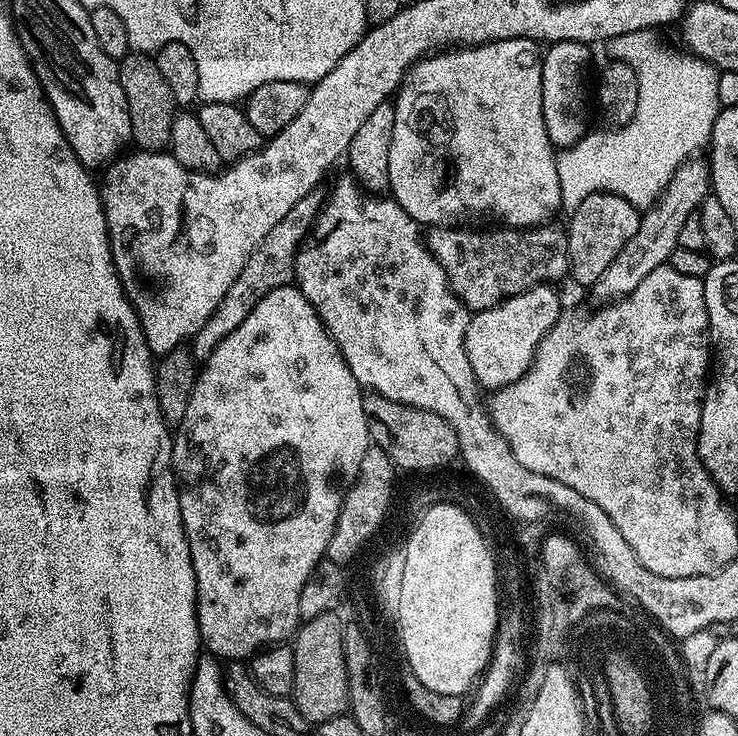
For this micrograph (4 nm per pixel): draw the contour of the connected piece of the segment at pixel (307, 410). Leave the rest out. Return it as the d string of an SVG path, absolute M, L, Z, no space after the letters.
M291 283L270 290L270 294L266 294L266 298L262 298L258 306L250 310L250 314L246 314L242 324L230 330L230 334L226 334L226 338L222 338L222 342L218 342L207 360L203 361L196 377L196 385L190 394L190 403L186 406L186 415L174 432L172 467L176 469L184 533L190 546L190 562L194 566L200 643L221 661L247 661L257 652L287 641L301 623L298 598L302 598L302 586L306 586L306 578L310 578L312 571L325 559L330 534L334 534L345 491L356 480L362 466L362 454L366 454L370 447L364 397L360 383L356 381L354 374L350 374L346 358L342 358L334 338L318 318L314 306L310 306L299 287Z

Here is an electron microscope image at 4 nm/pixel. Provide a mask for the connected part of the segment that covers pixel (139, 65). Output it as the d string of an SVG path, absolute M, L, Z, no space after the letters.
M129 50L118 63L126 106L130 110L131 143L146 152L165 151L170 142L170 126L174 126L178 105L174 94L170 94L166 78L162 78L162 70L158 70L155 55Z

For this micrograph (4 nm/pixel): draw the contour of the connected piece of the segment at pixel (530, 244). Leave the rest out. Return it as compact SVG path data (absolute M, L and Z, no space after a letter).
M556 222L538 224L534 228L493 227L493 232L471 232L468 226L432 226L427 229L426 243L434 258L446 270L446 278L454 294L472 312L481 312L522 294L539 284L552 284L569 275L568 234Z

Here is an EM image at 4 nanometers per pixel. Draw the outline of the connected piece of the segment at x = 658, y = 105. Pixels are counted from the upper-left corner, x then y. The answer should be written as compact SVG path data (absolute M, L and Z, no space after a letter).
M645 30L622 34L607 41L606 48L612 51L611 59L626 62L634 74L638 74L638 102L634 114L626 123L609 127L609 132L589 131L574 146L559 149L560 202L565 209L576 208L595 192L609 192L626 198L626 202L635 208L647 210L668 189L676 170L693 159L699 148L709 147L714 122L721 110L718 102L720 72L714 65L707 64L687 50L667 48L656 36L659 35L655 31Z

